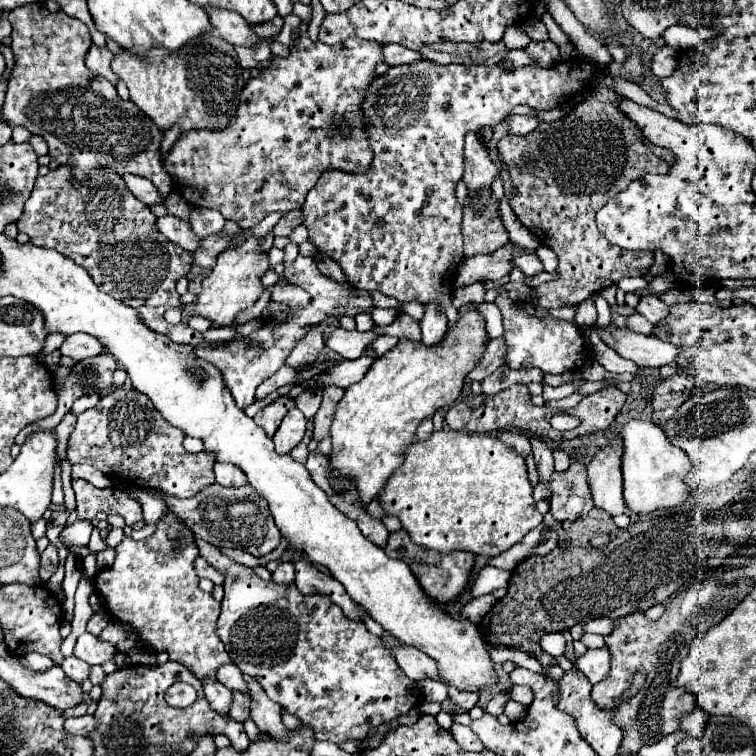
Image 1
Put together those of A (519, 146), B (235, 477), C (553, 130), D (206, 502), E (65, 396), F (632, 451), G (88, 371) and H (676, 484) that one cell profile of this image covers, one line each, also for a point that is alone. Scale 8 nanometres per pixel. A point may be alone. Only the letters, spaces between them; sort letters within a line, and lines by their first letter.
A C
B
D
E G
F H

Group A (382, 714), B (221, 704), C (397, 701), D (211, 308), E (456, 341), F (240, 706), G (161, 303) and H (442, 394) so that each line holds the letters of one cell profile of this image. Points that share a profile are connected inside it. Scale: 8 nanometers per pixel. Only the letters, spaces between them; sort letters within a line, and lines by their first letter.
A C
B
D
E H
F
G

